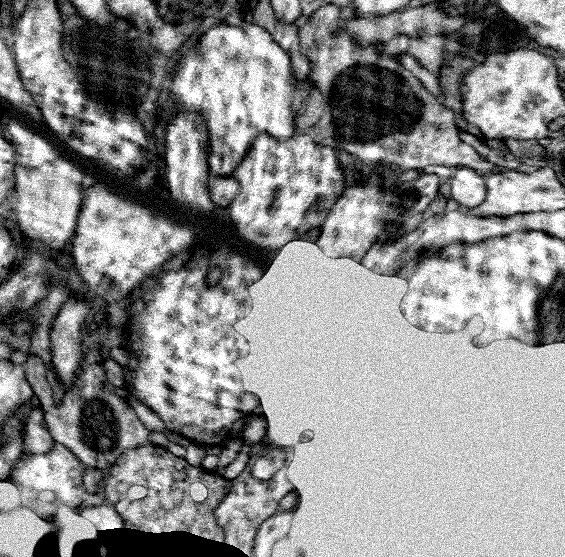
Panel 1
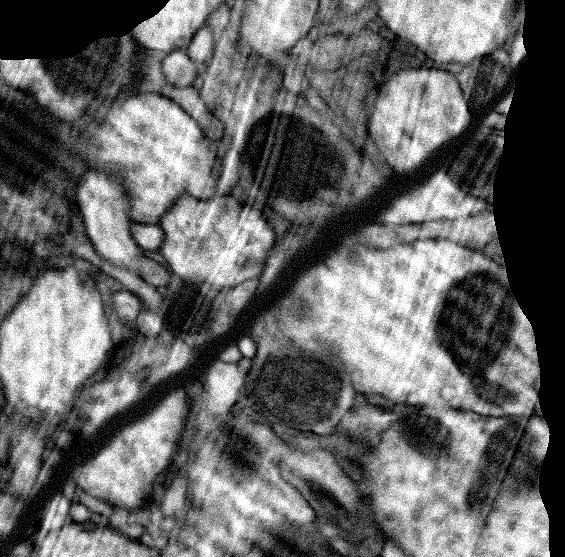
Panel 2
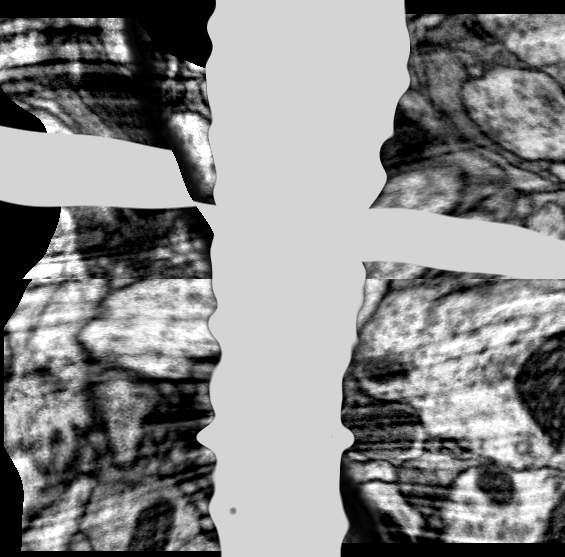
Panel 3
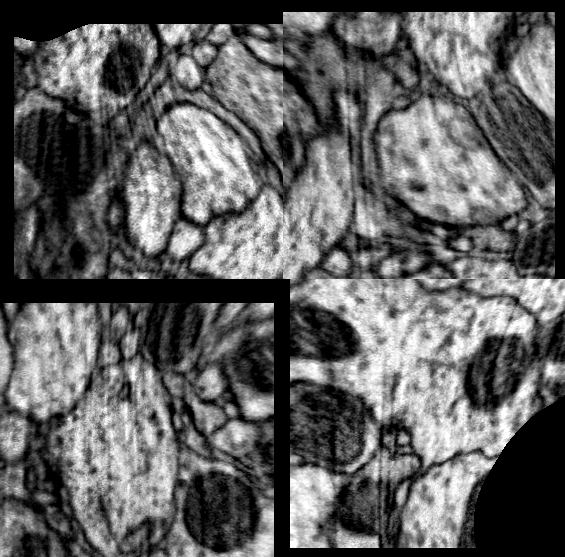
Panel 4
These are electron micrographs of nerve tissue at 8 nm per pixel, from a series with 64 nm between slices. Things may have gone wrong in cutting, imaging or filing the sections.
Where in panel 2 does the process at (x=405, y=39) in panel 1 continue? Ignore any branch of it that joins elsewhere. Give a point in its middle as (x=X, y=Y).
(x=295, y=82)

